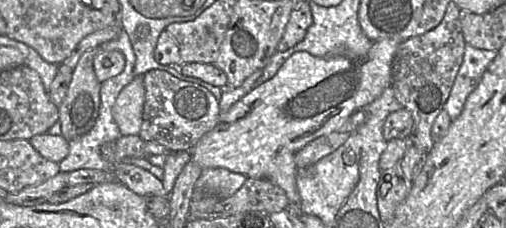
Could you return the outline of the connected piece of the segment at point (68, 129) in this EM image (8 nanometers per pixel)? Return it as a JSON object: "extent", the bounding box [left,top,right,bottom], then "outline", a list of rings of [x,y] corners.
{"extent":[58,46,102,142],"outline":[[[98,46],[86,51],[72,70],[67,94],[58,106],[62,134],[69,142],[89,132],[100,108],[100,88],[93,67],[94,58],[102,51]]]}

